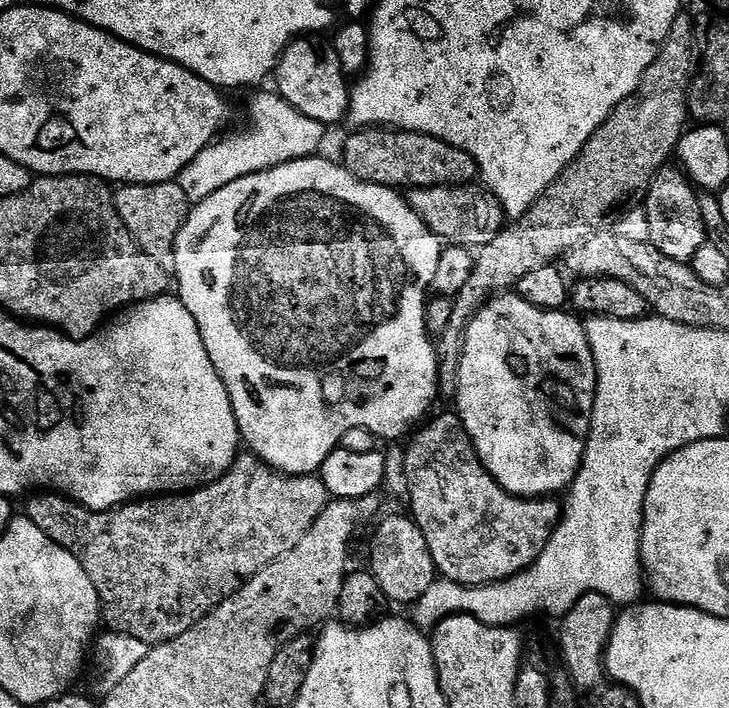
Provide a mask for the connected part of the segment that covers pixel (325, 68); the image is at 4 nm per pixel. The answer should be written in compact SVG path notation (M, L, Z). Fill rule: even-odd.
M297 38L280 55L274 73L275 91L298 114L314 118L314 122L331 126L343 121L348 114L350 84L338 62L338 54L331 42L324 38Z

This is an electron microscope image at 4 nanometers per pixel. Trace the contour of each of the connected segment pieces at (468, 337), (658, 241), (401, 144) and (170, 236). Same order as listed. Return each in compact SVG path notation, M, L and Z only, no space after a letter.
M497 294L471 313L462 332L464 345L460 348L460 369L456 372L456 405L454 408L464 424L466 434L472 439L476 457L484 463L485 470L512 496L548 498L553 494L563 493L575 478L580 468L580 460L584 456L585 429L583 427L572 428L572 419L576 416L576 392L572 387L575 386L576 379L580 376L580 356L576 353L576 347L579 344L581 347L582 330L579 322L577 324L576 321L571 320L566 313L567 311L564 310L535 308L530 302L526 302L521 296L515 294Z
M661 169L653 177L642 202L647 212L649 240L648 244L664 259L687 263L691 261L699 248L707 243L706 226L701 216L699 195L692 182L681 171Z
M362 128L351 133L353 136L344 144L344 157L342 163L344 169L354 178L358 178L364 184L377 184L397 190L411 190L413 188L433 188L434 186L446 186L447 188L459 188L473 183L477 179L478 169L476 163L468 152L458 150L446 142L442 142L433 136L427 136L421 132L401 132L394 128Z
M179 183L126 184L115 189L114 199L126 230L130 230L140 250L154 261L171 261L180 228L190 211L190 201L186 194L182 194Z

